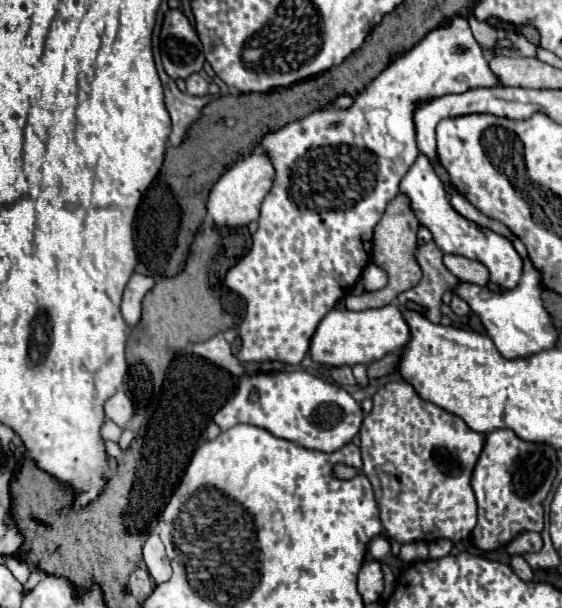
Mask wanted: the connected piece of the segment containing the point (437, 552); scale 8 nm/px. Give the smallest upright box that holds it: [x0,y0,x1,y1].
[429,539,454,559]

